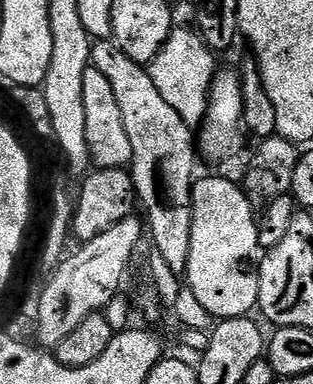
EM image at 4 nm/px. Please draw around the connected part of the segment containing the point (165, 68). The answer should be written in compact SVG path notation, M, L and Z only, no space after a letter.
M175 28L164 43L160 55L150 61L148 68L152 83L156 83L156 91L164 95L164 103L176 107L186 125L198 127L206 118L206 104L210 102L210 84L216 72L216 54L202 42L201 36L193 28L190 29Z

